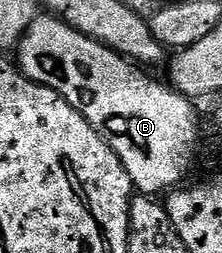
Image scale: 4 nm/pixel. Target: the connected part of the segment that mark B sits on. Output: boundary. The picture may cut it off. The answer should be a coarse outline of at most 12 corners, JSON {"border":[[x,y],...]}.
{"border":[[62,18],[17,65],[117,152],[143,196],[184,181],[196,103]]}

